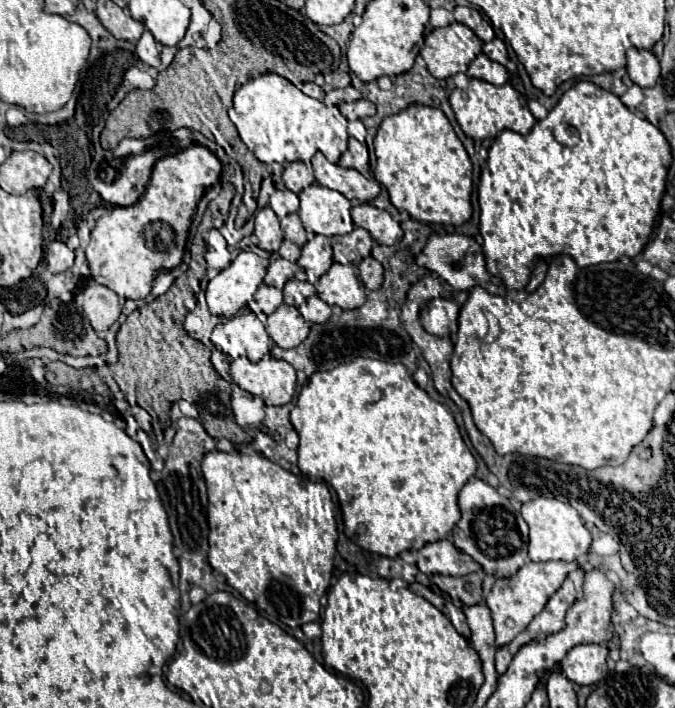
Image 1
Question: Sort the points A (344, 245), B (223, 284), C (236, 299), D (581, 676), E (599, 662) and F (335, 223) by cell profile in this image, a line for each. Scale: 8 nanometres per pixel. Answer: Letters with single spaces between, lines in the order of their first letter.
A
B C
D E
F

